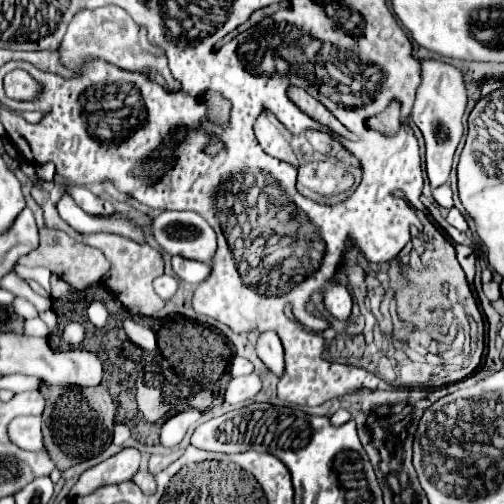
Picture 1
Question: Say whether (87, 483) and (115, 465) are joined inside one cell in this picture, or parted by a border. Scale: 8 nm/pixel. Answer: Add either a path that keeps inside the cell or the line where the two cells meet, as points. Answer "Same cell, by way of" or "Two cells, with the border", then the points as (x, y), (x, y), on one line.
Same cell, by way of (101, 470)

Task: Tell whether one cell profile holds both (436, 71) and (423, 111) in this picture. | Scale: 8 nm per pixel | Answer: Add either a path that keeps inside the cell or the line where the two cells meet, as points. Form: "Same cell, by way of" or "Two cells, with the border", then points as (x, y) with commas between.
Same cell, by way of (431, 93)

